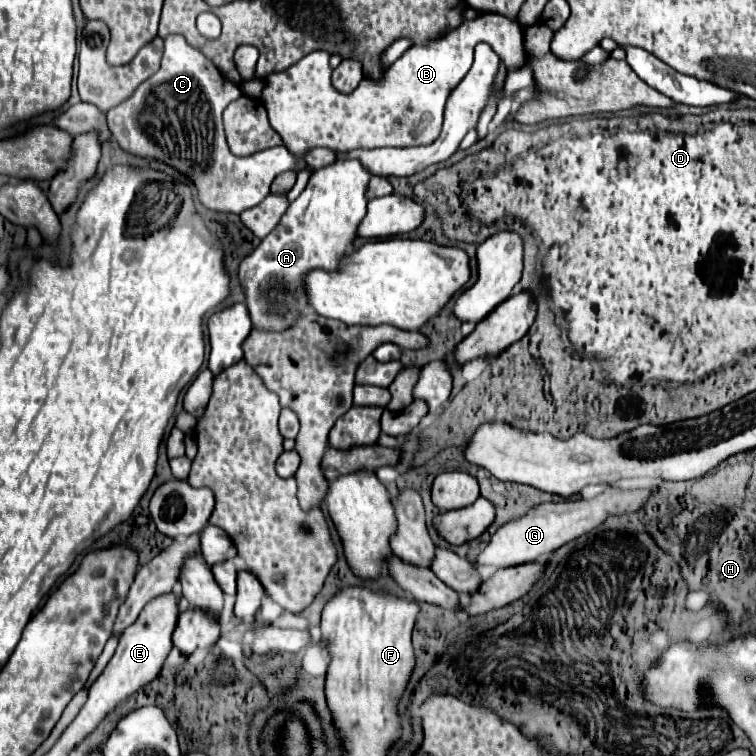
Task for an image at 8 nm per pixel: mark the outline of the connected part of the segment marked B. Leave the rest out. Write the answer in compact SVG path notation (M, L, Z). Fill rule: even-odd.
M487 12L473 20L463 20L461 26L439 40L411 46L399 60L385 68L379 78L365 76L357 90L349 94L341 94L331 82L331 54L313 50L293 64L293 68L271 74L261 98L273 130L283 138L285 148L297 160L305 160L311 148L329 148L343 154L355 148L431 144L441 132L445 100L471 68L473 48L479 42L495 48L509 70L517 70L525 64L523 38L517 24L505 16Z

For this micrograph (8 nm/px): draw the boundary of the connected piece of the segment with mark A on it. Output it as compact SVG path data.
M335 160L333 164L315 170L305 190L293 200L291 208L287 208L281 224L241 262L239 278L245 286L247 308L255 328L289 328L307 308L301 278L311 268L337 268L355 238L357 224L367 212L367 186L371 178L373 174L361 160Z

